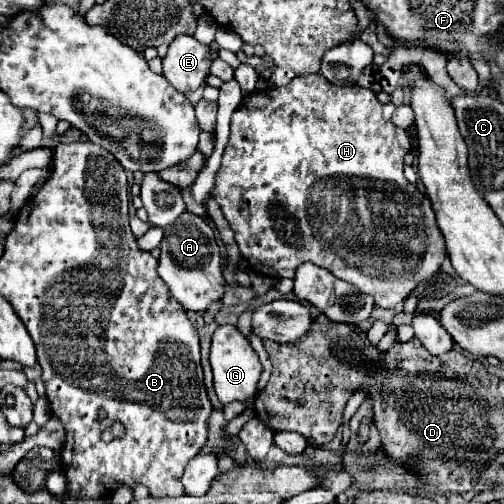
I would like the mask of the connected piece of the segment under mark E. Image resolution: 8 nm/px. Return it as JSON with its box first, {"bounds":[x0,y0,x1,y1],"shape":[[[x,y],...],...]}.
{"bounds":[162,34,212,92],"shape":[[[180,34],[162,60],[164,78],[180,92],[192,92],[204,84],[212,66],[212,46],[198,42],[194,36]]]}

